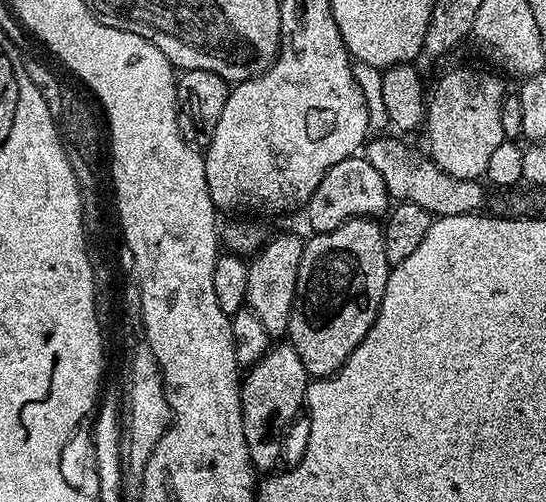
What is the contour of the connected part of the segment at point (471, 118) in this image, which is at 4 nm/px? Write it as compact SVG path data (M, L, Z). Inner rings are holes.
M451 69L429 93L425 118L427 141L431 144L429 157L437 168L457 179L479 181L486 174L493 150L505 139L501 131L504 78L491 73L482 73L479 69Z

